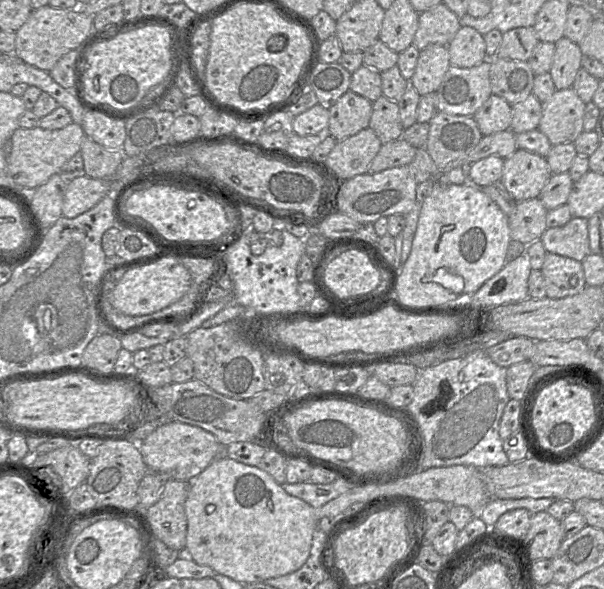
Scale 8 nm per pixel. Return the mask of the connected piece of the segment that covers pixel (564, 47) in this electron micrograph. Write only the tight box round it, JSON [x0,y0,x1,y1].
[549,36,582,89]

